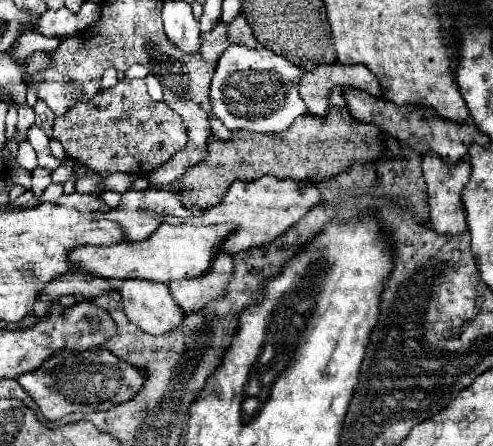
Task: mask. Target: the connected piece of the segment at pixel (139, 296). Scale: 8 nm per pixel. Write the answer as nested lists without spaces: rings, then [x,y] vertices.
[[[125,279],[121,281],[119,293],[125,315],[145,333],[163,335],[183,323],[183,309],[173,301],[169,287],[163,283]]]

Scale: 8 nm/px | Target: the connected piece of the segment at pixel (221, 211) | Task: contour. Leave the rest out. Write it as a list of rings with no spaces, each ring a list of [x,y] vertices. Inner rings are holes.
[[[265,175],[251,183],[235,181],[227,191],[225,201],[209,211],[209,223],[235,223],[241,227],[239,231],[235,231],[235,235],[231,235],[231,239],[227,239],[227,243],[223,243],[223,251],[233,255],[239,251],[273,243],[321,201],[323,199],[319,195],[319,189],[311,181],[275,179],[271,175]]]

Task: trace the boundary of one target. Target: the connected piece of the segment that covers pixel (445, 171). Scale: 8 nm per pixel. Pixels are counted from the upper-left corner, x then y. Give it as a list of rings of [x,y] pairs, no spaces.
[[[425,155],[423,157],[423,173],[429,193],[429,207],[431,207],[431,227],[439,235],[463,235],[467,231],[465,225],[465,211],[461,201],[461,191],[471,177],[471,165],[467,161],[459,161],[457,165],[447,165],[439,155]]]

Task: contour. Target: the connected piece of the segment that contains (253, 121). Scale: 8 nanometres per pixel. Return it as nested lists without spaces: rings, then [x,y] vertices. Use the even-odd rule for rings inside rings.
[[[231,45],[221,55],[211,81],[213,115],[221,119],[229,131],[283,133],[299,115],[307,113],[307,107],[297,89],[301,77],[303,69],[275,55],[269,49],[249,49],[243,45]]]

